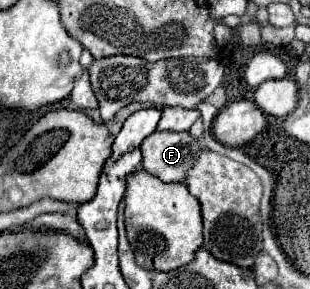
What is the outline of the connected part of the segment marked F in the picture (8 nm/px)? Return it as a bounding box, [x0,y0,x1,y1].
[141,130,201,182]

